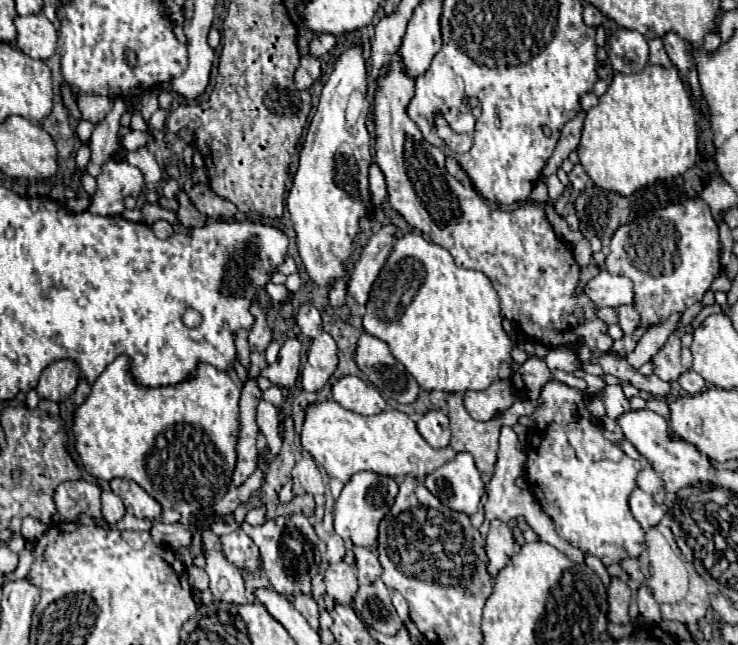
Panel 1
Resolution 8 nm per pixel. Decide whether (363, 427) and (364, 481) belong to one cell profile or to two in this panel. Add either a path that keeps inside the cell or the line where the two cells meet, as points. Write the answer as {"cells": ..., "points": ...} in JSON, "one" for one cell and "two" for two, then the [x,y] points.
{"cells":"two","points":[[345,483],[347,483],[355,474],[364,471],[376,472],[377,474],[392,476],[393,478],[399,479]]}

